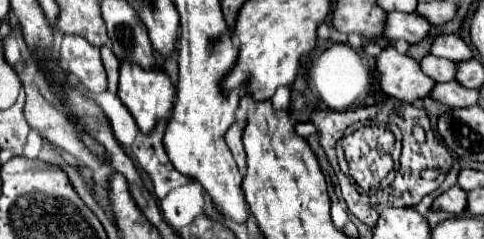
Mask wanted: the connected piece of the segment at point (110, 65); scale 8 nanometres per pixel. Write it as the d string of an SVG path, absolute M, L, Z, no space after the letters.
M102 46L100 48L102 52L102 62L104 62L104 68L108 72L108 92L116 94L116 88L118 88L118 68L120 68L120 62L118 58L112 54L112 50L108 50L108 46Z

